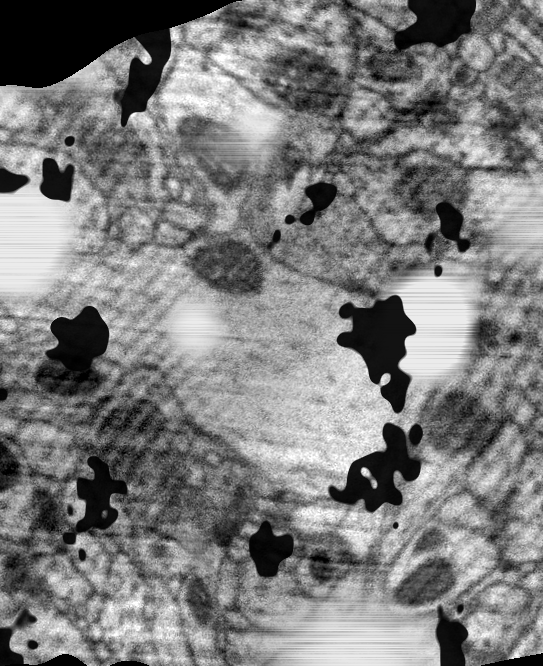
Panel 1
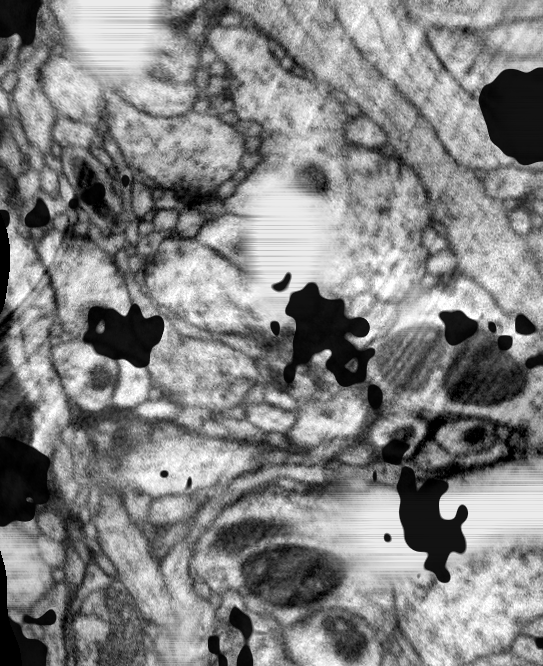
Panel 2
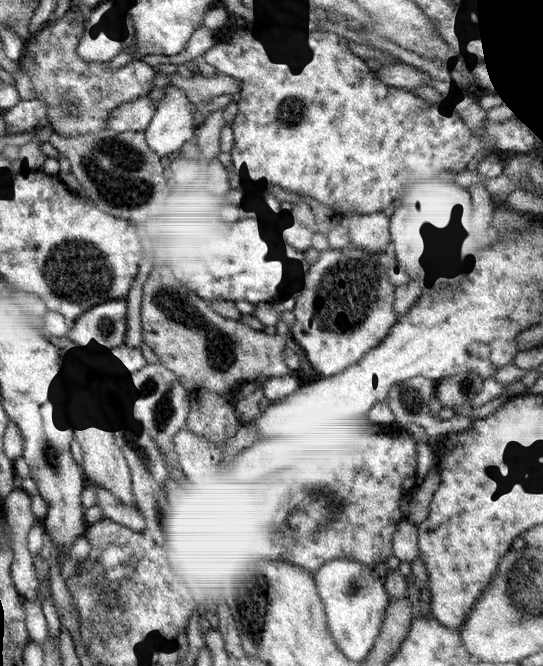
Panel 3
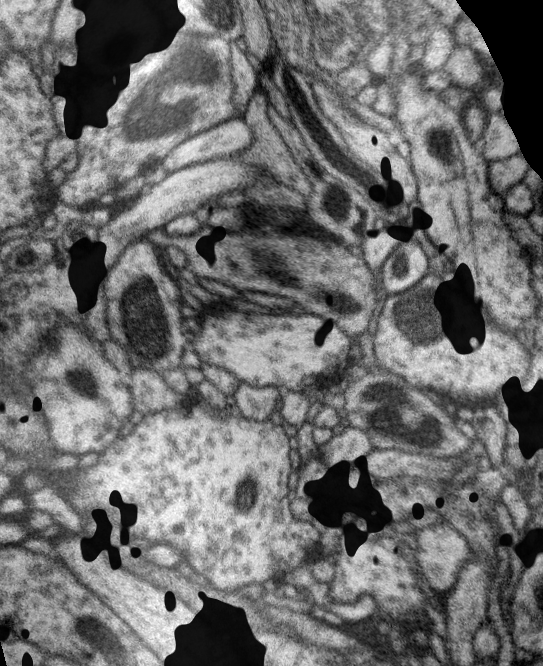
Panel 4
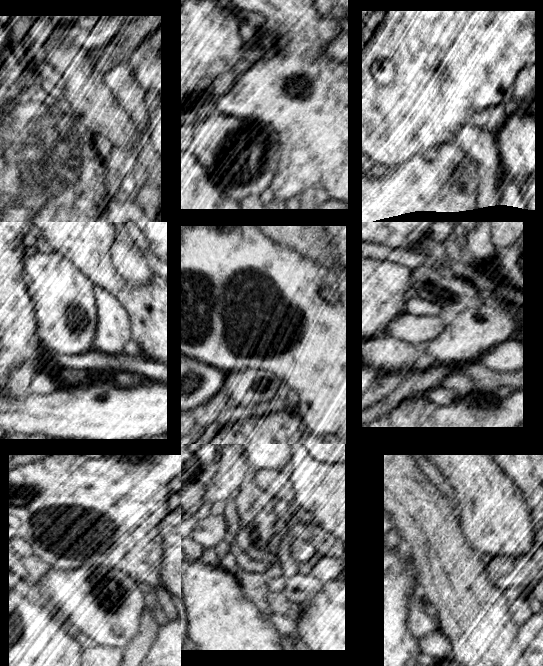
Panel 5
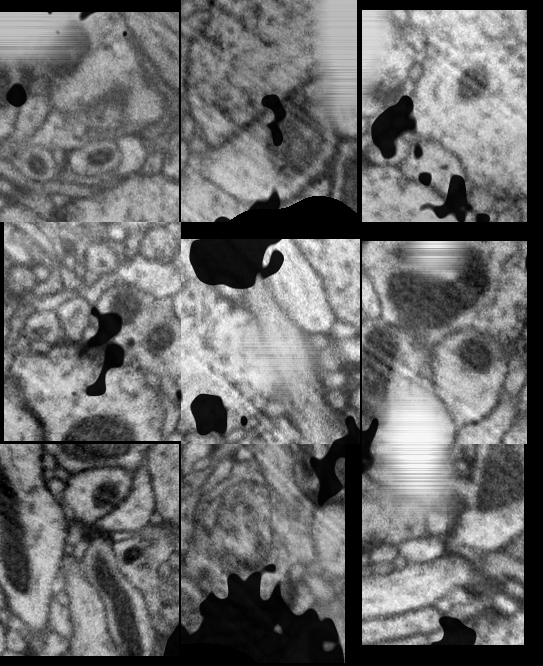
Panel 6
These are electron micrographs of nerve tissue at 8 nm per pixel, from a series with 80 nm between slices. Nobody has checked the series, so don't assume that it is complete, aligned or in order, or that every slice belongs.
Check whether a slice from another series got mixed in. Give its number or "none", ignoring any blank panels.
1

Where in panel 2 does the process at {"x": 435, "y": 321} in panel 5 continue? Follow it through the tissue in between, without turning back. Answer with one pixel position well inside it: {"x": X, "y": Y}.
{"x": 273, "y": 419}

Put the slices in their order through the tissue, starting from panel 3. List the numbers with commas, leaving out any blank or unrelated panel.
3, 4, 6, 2, 5

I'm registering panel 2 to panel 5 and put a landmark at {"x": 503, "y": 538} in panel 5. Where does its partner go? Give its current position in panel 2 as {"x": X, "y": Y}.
{"x": 486, "y": 156}

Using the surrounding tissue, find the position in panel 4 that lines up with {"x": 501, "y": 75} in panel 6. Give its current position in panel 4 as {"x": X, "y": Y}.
{"x": 226, "y": 508}

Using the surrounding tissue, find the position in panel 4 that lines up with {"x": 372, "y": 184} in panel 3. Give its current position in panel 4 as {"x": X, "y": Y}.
{"x": 163, "y": 446}

